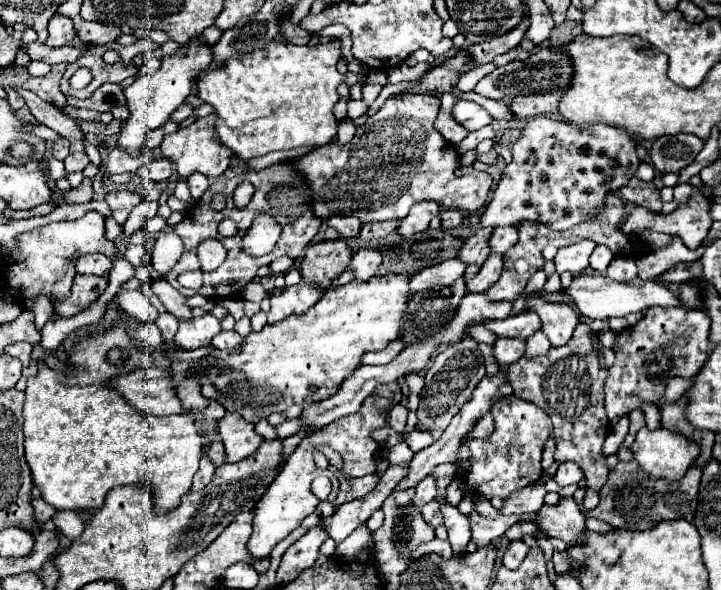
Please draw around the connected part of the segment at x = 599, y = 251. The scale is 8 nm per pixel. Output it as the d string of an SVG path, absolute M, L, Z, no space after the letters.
M597 245L591 255L591 267L595 271L605 271L611 259L613 259L613 253L609 253L609 249L605 249L603 245Z

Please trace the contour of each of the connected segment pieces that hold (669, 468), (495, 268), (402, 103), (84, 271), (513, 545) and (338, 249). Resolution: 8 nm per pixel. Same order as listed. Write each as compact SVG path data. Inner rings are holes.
M643 427L631 447L635 461L651 475L679 481L699 457L699 445L665 427L649 431Z
M491 253L489 259L483 263L481 271L467 283L467 291L469 293L487 291L501 277L501 271L503 271L503 255L501 253Z
M409 95L409 97L389 97L385 105L367 119L365 125L357 129L357 135L351 143L339 145L323 145L311 151L305 157L295 161L297 169L303 177L307 177L309 187L315 193L313 209L317 217L327 219L333 215L355 215L363 223L387 221L387 219L403 219L407 217L411 205L423 199L435 201L443 209L459 209L465 213L477 213L491 191L491 175L483 171L475 171L473 165L461 165L457 149L443 139L443 135L433 127L435 117L439 113L441 99L435 95ZM455 169L461 169L461 177L455 175Z
M85 255L77 259L77 273L81 275L95 275L95 277L107 277L113 267L113 261L105 255Z
M511 541L505 555L503 555L503 565L507 569L517 569L521 565L521 561L525 559L527 551L529 551L529 547L523 541Z
M343 239L321 241L307 249L301 261L301 273L305 281L327 287L335 277L339 277L351 263L351 247Z

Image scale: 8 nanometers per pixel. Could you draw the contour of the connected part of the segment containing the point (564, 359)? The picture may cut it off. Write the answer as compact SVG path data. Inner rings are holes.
M579 323L571 341L563 347L551 347L545 355L539 357L523 357L521 361L513 363L507 367L507 381L509 385L515 389L515 395L525 399L525 401L533 401L535 405L539 405L553 421L555 427L555 439L557 439L557 449L555 449L555 461L563 463L563 461L575 461L583 473L585 473L585 481L587 481L587 495L585 495L585 507L593 509L597 505L597 497L599 497L599 489L605 485L609 469L605 465L605 455L603 455L603 441L609 433L609 421L605 417L605 407L603 407L603 383L607 379L607 367L603 367L599 363L597 351L593 349L593 331L589 325Z

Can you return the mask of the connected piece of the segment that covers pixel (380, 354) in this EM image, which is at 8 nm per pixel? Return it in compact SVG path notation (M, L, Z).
M393 341L389 343L389 347L385 347L383 351L375 351L375 353L365 353L363 357L363 363L365 365L387 365L391 363L401 351L403 351L403 343L401 341Z

